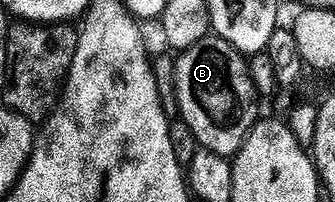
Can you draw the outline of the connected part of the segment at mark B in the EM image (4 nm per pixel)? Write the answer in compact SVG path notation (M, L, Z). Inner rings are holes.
M210 35L195 43L195 47L184 50L176 63L180 120L195 131L195 139L202 150L220 157L236 157L259 120L259 94L249 73L246 54L222 37Z

